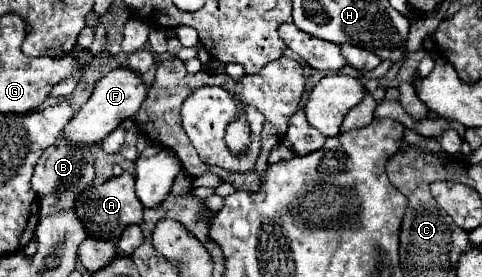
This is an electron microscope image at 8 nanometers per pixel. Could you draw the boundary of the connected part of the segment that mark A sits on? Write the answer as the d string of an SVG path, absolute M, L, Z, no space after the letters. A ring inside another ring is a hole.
M121 173L119 177L111 177L101 185L87 187L77 197L73 211L77 213L77 217L83 223L89 237L101 239L101 241L113 241L113 243L119 241L119 237L127 225L131 225L131 223L139 225L143 221L143 205L135 193L135 179L131 173Z

